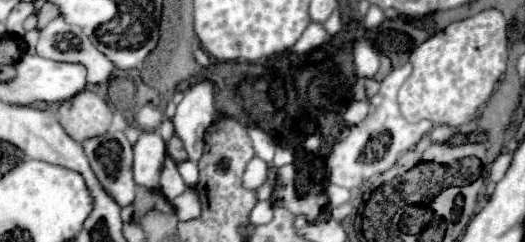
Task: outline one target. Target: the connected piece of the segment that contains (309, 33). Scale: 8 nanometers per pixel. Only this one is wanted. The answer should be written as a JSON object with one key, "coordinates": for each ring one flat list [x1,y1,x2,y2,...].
{"coordinates":[[311,23,311,25,303,31,303,35,297,39,297,43,291,47,291,51,303,55,303,53,309,53,309,51,317,49,317,47,323,45,325,41,327,41,327,33,325,33,323,25]]}

